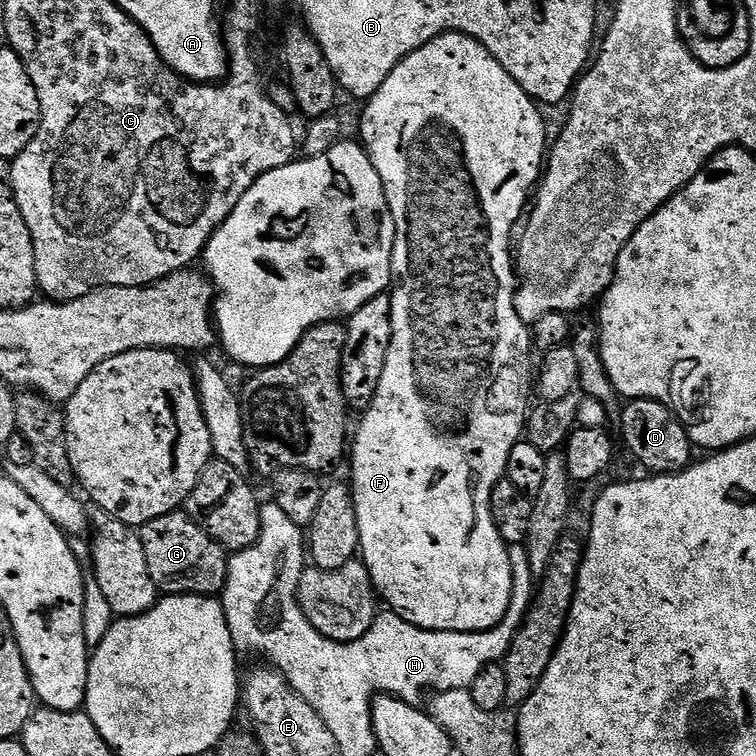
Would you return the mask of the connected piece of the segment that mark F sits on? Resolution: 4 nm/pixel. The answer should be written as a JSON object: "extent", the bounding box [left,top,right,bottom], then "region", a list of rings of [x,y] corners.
{"extent":[350,30,546,632],"region":[[[451,30],[445,32],[442,36],[436,36],[429,44],[420,44],[411,49],[408,57],[402,60],[400,65],[388,75],[386,82],[382,82],[380,89],[365,104],[368,105],[365,106],[364,117],[360,120],[361,138],[359,137],[359,139],[362,141],[364,151],[367,152],[369,158],[374,162],[374,170],[378,170],[378,178],[382,178],[384,183],[386,202],[390,206],[390,214],[394,218],[394,230],[396,233],[394,234],[392,283],[390,285],[390,295],[392,298],[392,341],[390,342],[390,350],[386,354],[386,370],[382,370],[382,382],[378,382],[376,396],[363,413],[363,416],[365,416],[364,421],[360,424],[360,429],[357,432],[355,429],[354,443],[350,448],[350,460],[352,456],[352,480],[350,479],[350,487],[352,489],[356,513],[358,514],[359,555],[364,561],[364,565],[368,567],[368,573],[372,579],[372,586],[377,597],[383,603],[385,600],[388,603],[385,605],[395,612],[397,616],[401,616],[406,622],[410,622],[419,628],[434,630],[435,632],[485,632],[502,623],[506,610],[510,606],[510,598],[512,597],[512,567],[508,557],[509,545],[505,544],[503,538],[498,534],[498,526],[494,522],[494,514],[492,513],[492,495],[494,494],[496,483],[505,479],[506,462],[510,458],[510,450],[514,450],[514,446],[520,443],[522,439],[522,433],[525,431],[525,421],[530,411],[528,399],[534,396],[534,360],[532,364],[534,336],[531,331],[528,333],[529,325],[522,318],[518,318],[518,310],[514,306],[518,277],[514,267],[514,232],[512,236],[512,227],[516,223],[518,223],[517,225],[521,223],[522,217],[526,212],[526,205],[530,200],[530,193],[537,187],[538,181],[542,176],[542,169],[546,164],[544,120],[540,117],[539,110],[541,111],[541,109],[538,107],[537,101],[533,100],[528,93],[522,90],[520,83],[492,57],[490,50],[486,50],[486,46],[482,46],[474,38],[463,36],[461,32],[453,32]]]}

